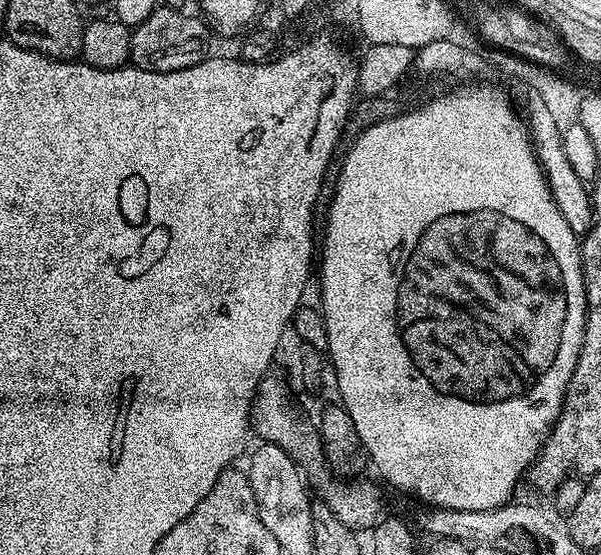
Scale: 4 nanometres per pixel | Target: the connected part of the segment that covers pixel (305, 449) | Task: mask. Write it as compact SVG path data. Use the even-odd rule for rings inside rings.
M273 381L265 382L263 392L259 397L259 406L256 407L256 422L259 422L259 428L263 430L263 434L276 442L282 442L283 446L289 448L291 457L305 467L305 474L310 485L312 487L315 485L318 492L323 492L327 499L330 499L332 506L334 506L333 516L337 516L337 520L341 520L341 524L351 527L356 532L362 532L363 529L366 531L368 528L374 527L384 513L384 511L382 512L383 498L379 495L378 488L375 487L378 485L369 480L360 480L356 486L351 486L342 480L330 480L332 473L325 465L322 445L319 446L308 441L305 432L299 430L297 424L291 422L291 415L291 406L287 403L287 394L284 393L282 386Z

